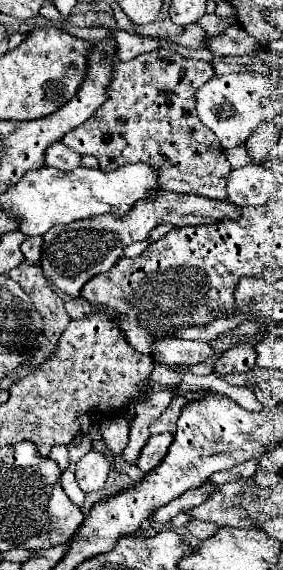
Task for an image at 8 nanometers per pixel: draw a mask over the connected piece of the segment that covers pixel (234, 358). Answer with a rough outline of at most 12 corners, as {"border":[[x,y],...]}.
{"border":[[252,346],[226,350],[214,364],[216,376],[248,372]]}

